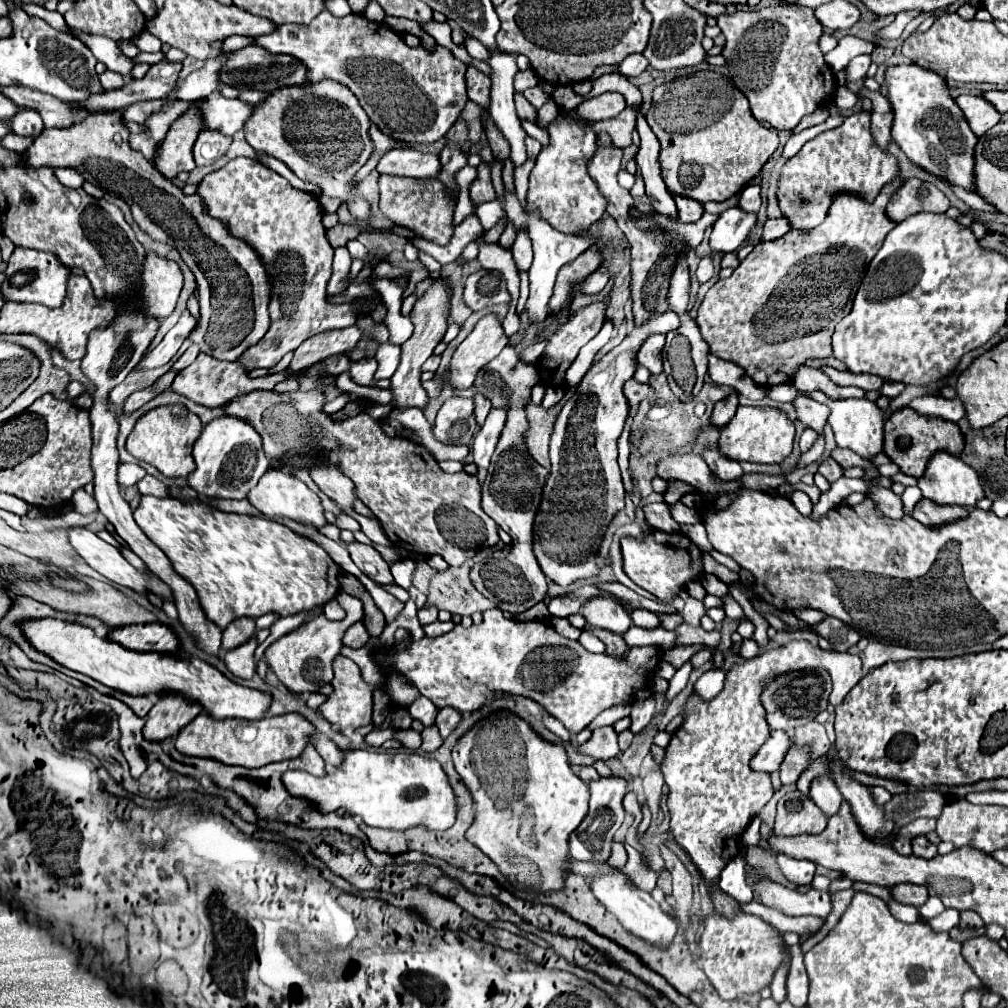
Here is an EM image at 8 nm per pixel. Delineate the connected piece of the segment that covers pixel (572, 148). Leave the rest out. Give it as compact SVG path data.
M559 107L559 115L561 121L553 121L547 131L549 131L549 145L541 149L541 153L537 155L537 163L529 175L529 191L527 191L527 205L525 211L539 211L541 219L551 223L551 227L555 227L561 233L573 233L577 235L579 231L587 229L589 225L593 225L607 209L607 199L603 197L601 189L597 187L597 183L591 179L591 175L587 173L587 163L591 161L591 157L597 151L597 141L595 141L595 133L593 129L587 125L587 121L577 113L577 109L563 109Z

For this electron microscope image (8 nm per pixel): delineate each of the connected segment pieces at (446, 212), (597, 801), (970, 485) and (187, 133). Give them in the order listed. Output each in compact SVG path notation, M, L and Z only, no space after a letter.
M381 175L379 189L381 189L379 209L395 225L403 225L403 227L415 231L417 235L421 235L423 239L433 241L437 245L449 243L449 239L453 237L451 221L453 221L455 203L447 203L447 199L443 199L443 187L439 187L439 183L435 183L435 179L431 179L431 183L427 183L427 187L419 187L419 183L415 183L415 179Z
M609 777L609 779L599 779L589 783L591 789L591 801L589 801L589 813L587 819L579 825L579 831L571 835L571 857L577 861L599 861L605 863L611 855L611 843L615 831L621 827L625 809L623 809L623 797L627 793L627 781L619 777Z
M935 453L931 457L917 487L925 499L937 505L975 507L975 503L983 499L983 487L977 473L949 453Z
M187 111L187 115L175 121L175 127L171 127L167 139L159 147L157 157L151 159L163 177L175 179L181 171L195 169L191 147L199 131L199 111Z

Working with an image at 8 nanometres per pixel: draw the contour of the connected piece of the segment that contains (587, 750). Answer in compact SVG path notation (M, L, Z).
M601 727L601 729L595 729L591 739L585 741L583 745L577 747L579 753L583 755L589 755L593 759L599 759L599 761L607 761L611 757L615 757L619 753L619 747L617 747L617 733L613 731L613 727Z

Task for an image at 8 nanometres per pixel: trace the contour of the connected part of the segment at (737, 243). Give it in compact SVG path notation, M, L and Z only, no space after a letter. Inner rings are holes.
M731 207L721 213L721 217L713 223L713 231L709 237L709 245L717 253L731 253L741 247L747 239L751 227L755 225L757 217L739 211L739 207Z

